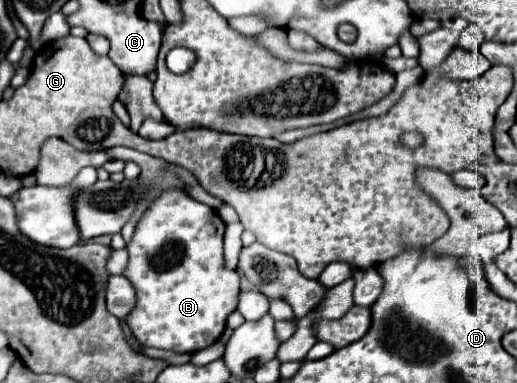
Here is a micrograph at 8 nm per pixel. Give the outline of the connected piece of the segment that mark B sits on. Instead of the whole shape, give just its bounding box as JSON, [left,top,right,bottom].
[125,189,239,353]

